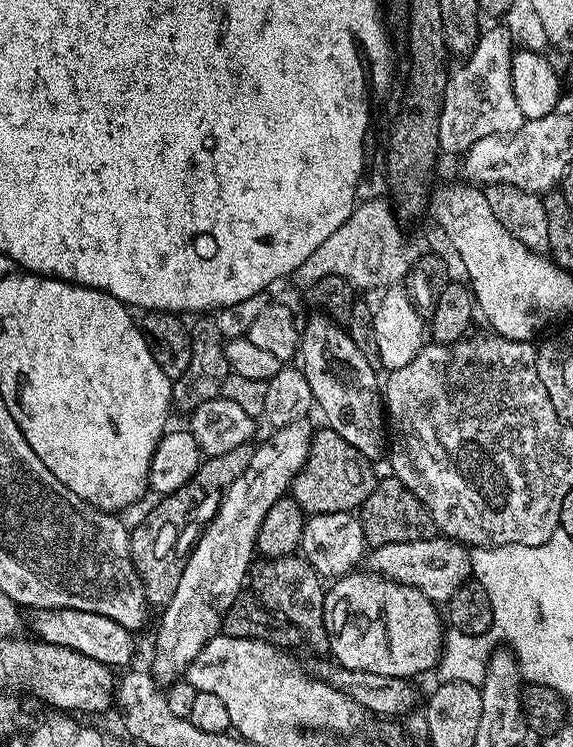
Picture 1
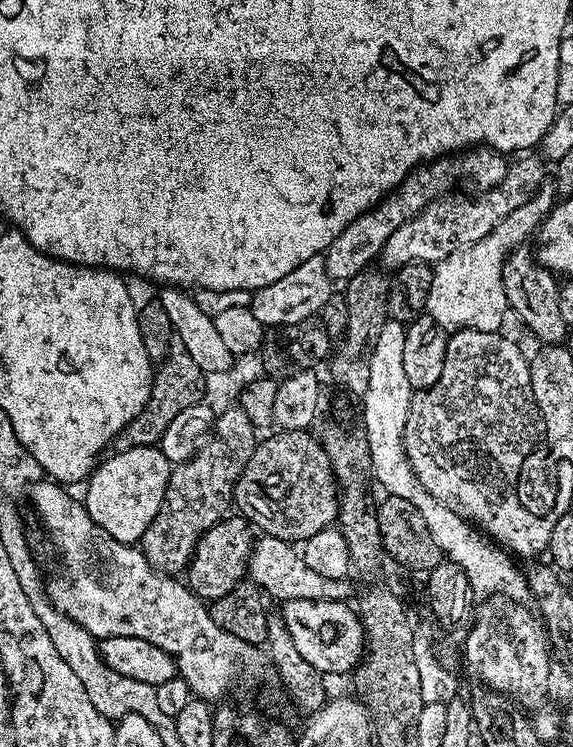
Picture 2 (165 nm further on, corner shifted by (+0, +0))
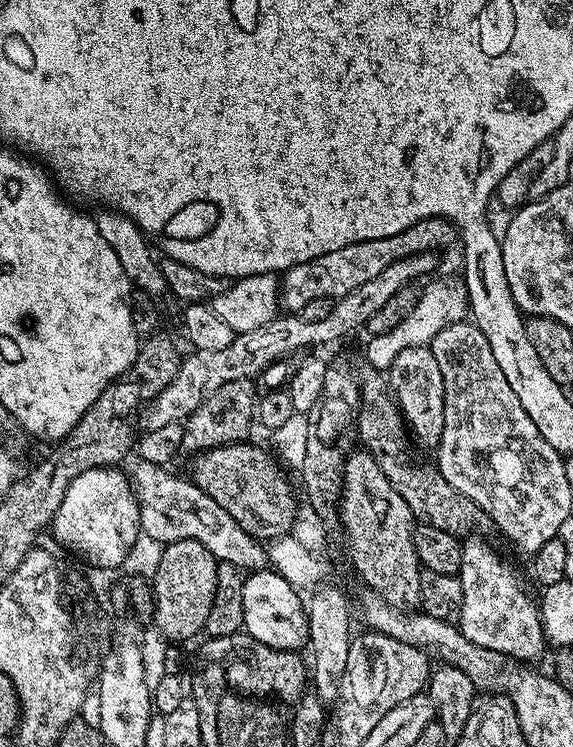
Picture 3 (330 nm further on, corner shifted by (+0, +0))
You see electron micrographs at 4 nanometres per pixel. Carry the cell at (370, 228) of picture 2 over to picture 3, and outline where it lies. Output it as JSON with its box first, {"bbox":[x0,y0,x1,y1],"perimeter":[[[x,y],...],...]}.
{"bbox":[279,218,458,314],"perimeter":[[[430,218],[410,226],[410,230],[402,230],[402,234],[394,234],[390,238],[358,242],[346,246],[342,250],[334,250],[330,254],[322,254],[322,258],[314,258],[310,262],[302,262],[298,266],[283,273],[282,283],[279,285],[279,303],[283,311],[296,314],[314,298],[330,298],[336,300],[358,290],[371,279],[376,279],[382,270],[386,270],[391,263],[408,259],[414,255],[428,253],[440,254],[443,248],[457,243],[458,233],[455,226],[442,218]]]}

